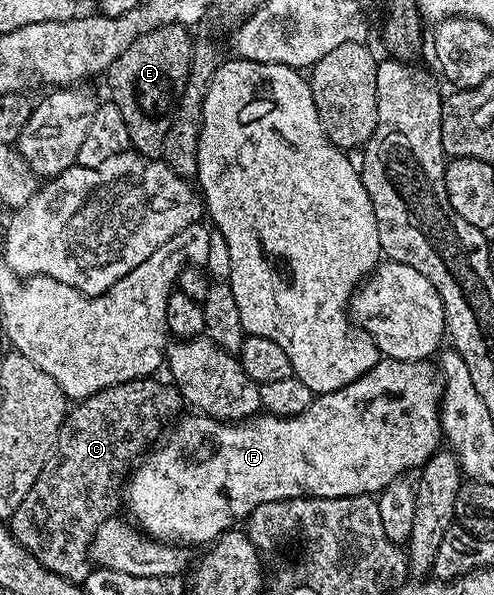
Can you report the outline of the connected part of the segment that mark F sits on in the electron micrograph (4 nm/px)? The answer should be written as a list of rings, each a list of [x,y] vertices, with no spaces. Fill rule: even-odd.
[[[382,358],[370,371],[363,373],[363,377],[351,381],[351,385],[347,385],[338,391],[331,391],[327,395],[317,395],[313,403],[302,415],[293,415],[290,419],[280,419],[277,415],[258,413],[253,418],[244,421],[222,421],[220,419],[212,419],[210,415],[204,413],[182,414],[179,419],[181,424],[178,425],[177,431],[170,433],[169,440],[158,451],[150,450],[140,460],[142,463],[139,464],[140,462],[138,462],[128,476],[127,486],[124,488],[123,495],[126,500],[129,498],[129,511],[134,515],[132,518],[138,524],[143,523],[141,525],[146,527],[148,534],[154,539],[176,541],[181,545],[190,545],[189,543],[206,543],[205,545],[209,545],[218,537],[224,535],[234,525],[240,524],[237,523],[240,519],[242,522],[255,508],[267,501],[295,499],[298,496],[330,499],[331,497],[351,497],[352,495],[380,493],[389,482],[393,482],[395,479],[409,473],[405,471],[411,470],[412,467],[414,469],[424,467],[427,460],[442,446],[441,393],[443,383],[439,378],[438,368],[434,364],[432,367],[431,364],[432,362],[420,359],[399,361],[398,359]]]

